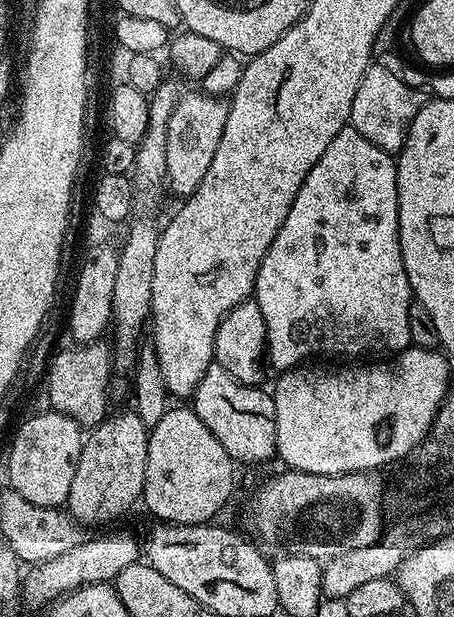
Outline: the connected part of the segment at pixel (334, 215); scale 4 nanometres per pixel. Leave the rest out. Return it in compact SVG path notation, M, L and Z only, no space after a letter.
M346 126L332 137L332 145L324 149L324 157L312 165L308 177L304 177L304 185L300 185L300 193L296 193L296 201L292 201L292 209L288 209L288 217L284 217L284 225L276 233L272 245L268 245L268 253L258 266L253 302L260 305L260 313L266 326L266 359L275 367L275 372L291 370L305 364L313 355L362 355L365 351L390 351L397 353L411 346L408 333L408 309L412 302L412 292L408 273L404 269L404 257L400 253L400 237L398 236L398 165L391 152L380 149L368 141L354 127Z

